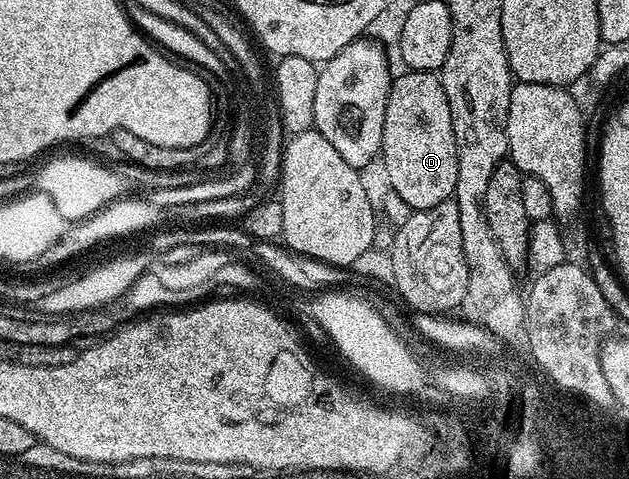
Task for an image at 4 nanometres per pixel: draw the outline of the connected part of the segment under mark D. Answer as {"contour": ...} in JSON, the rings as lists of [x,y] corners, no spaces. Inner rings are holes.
{"contour":[[[406,69],[404,73],[398,78],[396,75],[389,88],[379,157],[386,161],[393,189],[414,212],[435,208],[453,198],[457,186],[457,145],[451,128],[451,104],[447,104],[447,92],[443,92],[440,77],[432,70]]]}

